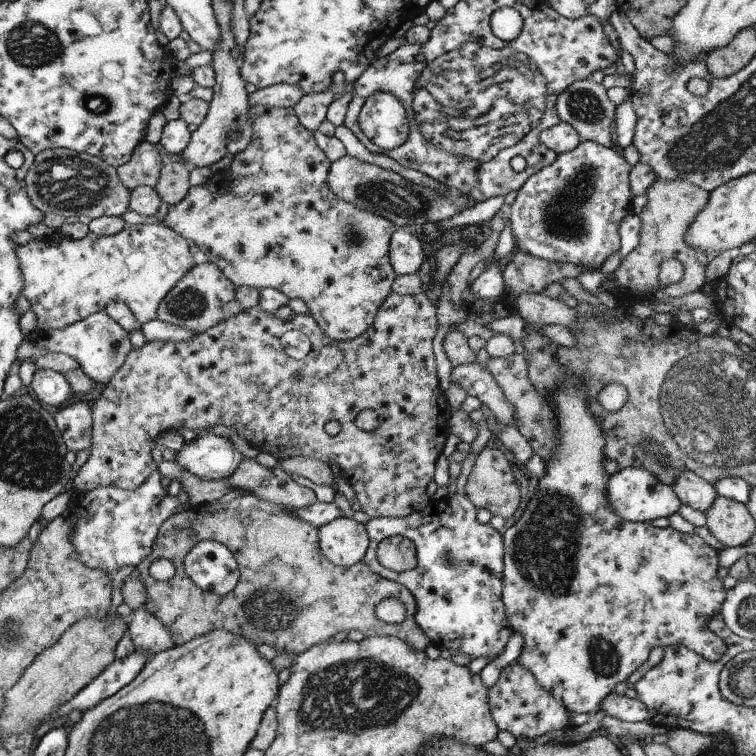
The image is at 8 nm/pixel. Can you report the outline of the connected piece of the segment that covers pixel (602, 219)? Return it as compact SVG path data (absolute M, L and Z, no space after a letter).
M580 141L572 152L557 154L552 164L526 180L512 202L510 230L518 248L534 258L572 263L581 266L585 271L598 271L609 256L620 250L619 225L632 210L634 198L628 182L630 170L632 166L624 159L621 149L606 148L597 142Z

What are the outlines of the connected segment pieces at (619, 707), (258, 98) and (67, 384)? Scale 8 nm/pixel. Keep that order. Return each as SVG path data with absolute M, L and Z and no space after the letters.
M615 691L610 692L600 704L600 711L606 716L612 716L618 720L626 722L648 721L648 708L635 698L629 698L626 695L620 695Z
M280 83L250 93L248 104L250 107L256 106L256 104L264 104L270 108L294 108L304 96L306 96L306 92L300 86Z
M39 368L34 372L31 386L37 399L57 410L70 402L75 389L66 375L48 368Z

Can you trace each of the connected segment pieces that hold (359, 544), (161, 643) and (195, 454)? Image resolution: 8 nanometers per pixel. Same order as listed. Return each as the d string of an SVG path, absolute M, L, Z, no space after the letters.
M338 517L319 527L318 544L322 554L339 567L350 568L362 561L369 546L364 524L350 517Z
M140 607L132 612L127 620L128 634L131 636L135 650L148 652L151 658L174 647L170 629L153 613L145 607Z
M207 432L204 436L197 436L196 440L192 440L188 444L184 443L184 448L176 451L174 462L196 478L222 480L232 476L242 462L242 454L234 447L230 439Z

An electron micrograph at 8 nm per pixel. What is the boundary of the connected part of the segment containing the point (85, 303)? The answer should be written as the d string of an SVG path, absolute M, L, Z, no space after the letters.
M160 222L154 224L128 224L114 236L98 236L90 232L81 239L68 238L56 233L46 239L32 238L28 244L18 246L20 268L24 286L20 294L30 302L37 318L37 332L60 330L90 315L105 310L112 301L124 302L141 325L157 318L159 303L170 294L175 284L196 263L189 252L189 243L175 229Z

